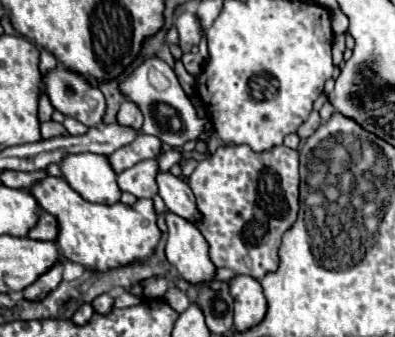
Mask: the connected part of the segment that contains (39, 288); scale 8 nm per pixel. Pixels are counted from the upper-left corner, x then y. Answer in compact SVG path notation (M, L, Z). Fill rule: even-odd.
M59 259L57 265L49 269L49 273L43 273L41 277L37 277L37 281L23 291L23 297L29 301L43 299L49 291L53 291L61 283L61 279L63 279L63 259Z

